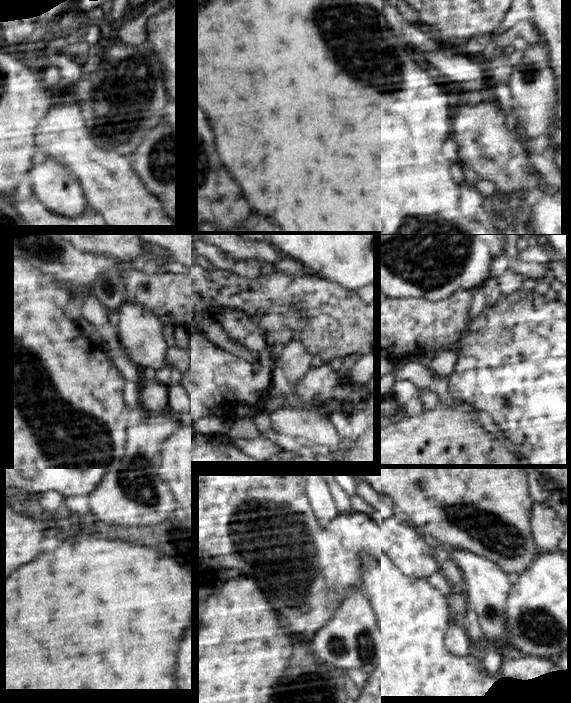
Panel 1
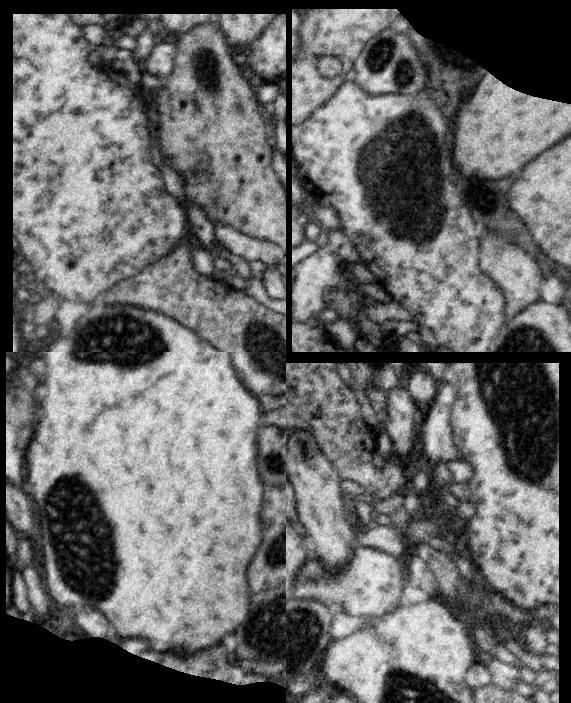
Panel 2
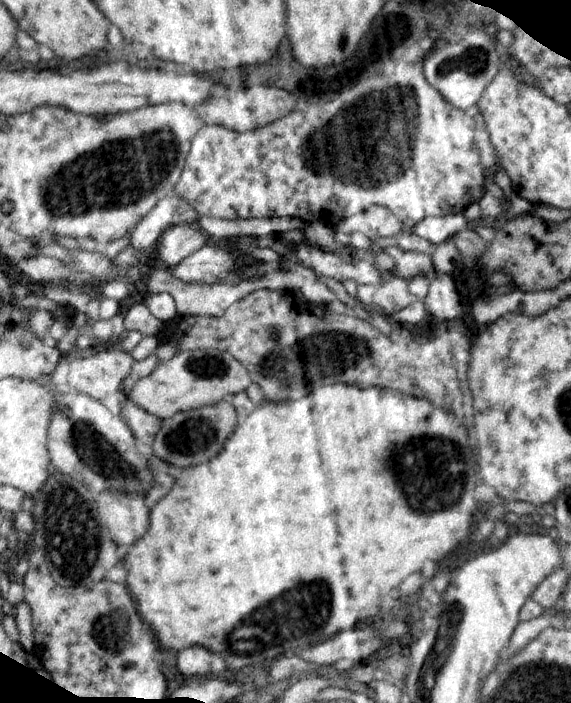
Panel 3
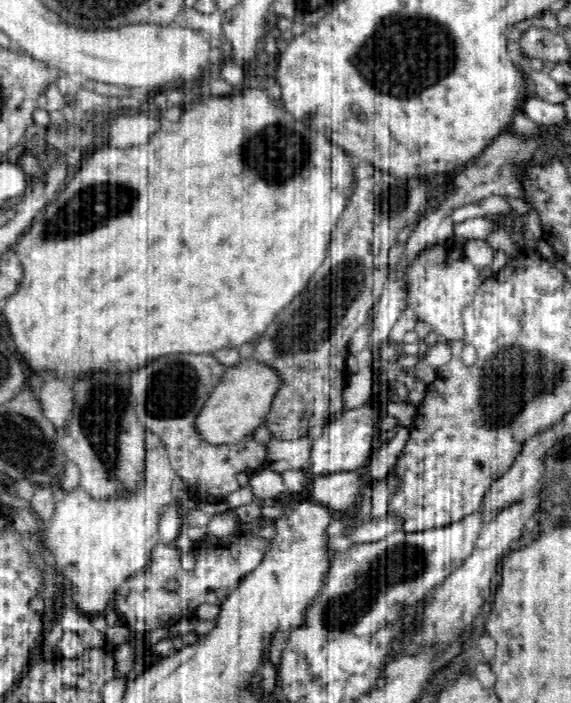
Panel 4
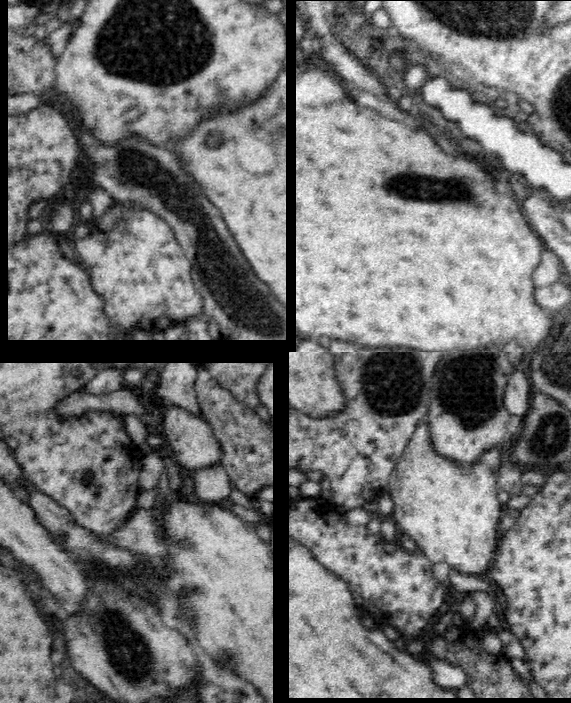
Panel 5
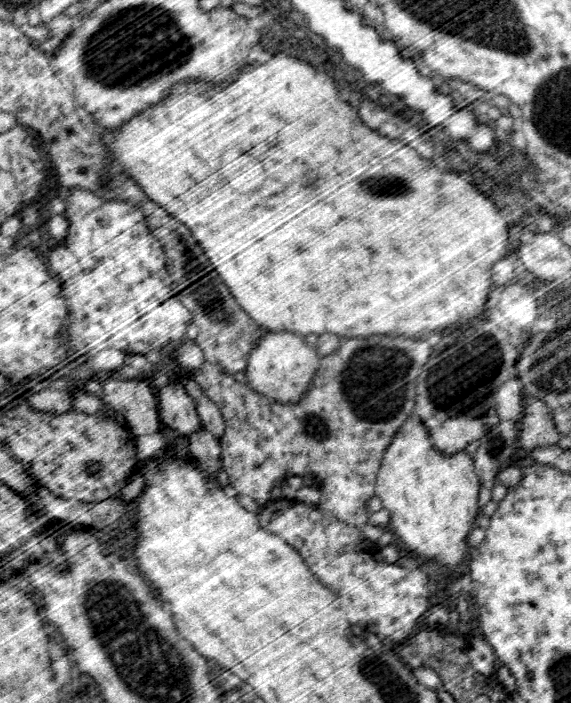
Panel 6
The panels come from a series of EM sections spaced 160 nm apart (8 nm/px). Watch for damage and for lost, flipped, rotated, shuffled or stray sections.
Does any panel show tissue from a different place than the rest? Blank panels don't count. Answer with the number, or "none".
none

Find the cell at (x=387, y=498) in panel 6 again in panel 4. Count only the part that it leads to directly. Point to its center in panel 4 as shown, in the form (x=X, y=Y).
(x=99, y=545)

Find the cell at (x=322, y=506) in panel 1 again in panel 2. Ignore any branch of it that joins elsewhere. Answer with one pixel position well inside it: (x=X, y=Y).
(x=323, y=270)

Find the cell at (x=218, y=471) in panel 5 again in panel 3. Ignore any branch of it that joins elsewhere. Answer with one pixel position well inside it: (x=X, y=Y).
(x=178, y=241)

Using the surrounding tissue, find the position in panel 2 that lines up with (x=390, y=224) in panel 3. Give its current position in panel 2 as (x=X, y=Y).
(x=324, y=198)

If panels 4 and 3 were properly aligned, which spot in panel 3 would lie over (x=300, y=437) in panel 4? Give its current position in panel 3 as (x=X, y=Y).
(x=217, y=297)

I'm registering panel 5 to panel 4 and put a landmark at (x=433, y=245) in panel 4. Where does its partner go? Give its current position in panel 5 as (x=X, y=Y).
(x=145, y=233)

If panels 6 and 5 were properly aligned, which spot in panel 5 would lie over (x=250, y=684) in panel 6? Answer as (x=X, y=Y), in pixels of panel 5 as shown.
(x=237, y=695)

